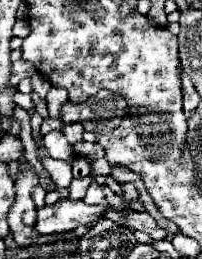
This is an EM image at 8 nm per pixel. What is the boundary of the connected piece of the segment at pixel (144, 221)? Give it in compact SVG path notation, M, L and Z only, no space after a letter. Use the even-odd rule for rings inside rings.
M129 213L129 215L121 217L121 219L117 221L117 225L129 227L129 229L133 229L133 231L143 231L143 233L147 233L151 239L155 239L155 241L161 241L161 239L167 237L167 231L161 229L149 213Z

